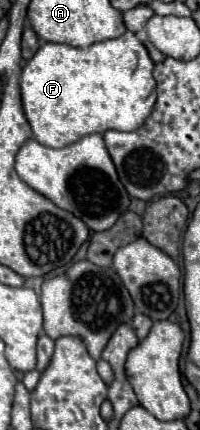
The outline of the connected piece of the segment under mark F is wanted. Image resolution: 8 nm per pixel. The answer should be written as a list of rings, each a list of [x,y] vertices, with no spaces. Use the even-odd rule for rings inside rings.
[[[133,32],[89,48],[43,44],[21,74],[23,110],[35,140],[49,148],[63,148],[95,132],[137,130],[157,100],[151,72],[153,60]]]

